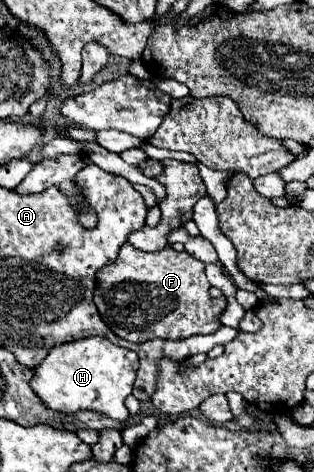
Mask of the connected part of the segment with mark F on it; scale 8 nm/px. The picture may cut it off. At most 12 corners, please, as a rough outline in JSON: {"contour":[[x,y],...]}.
{"contour":[[125,243],[95,305],[125,341],[221,327],[205,265]]}

